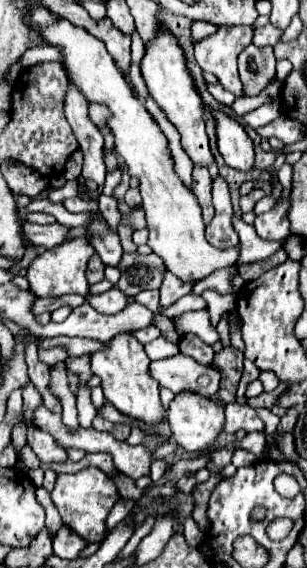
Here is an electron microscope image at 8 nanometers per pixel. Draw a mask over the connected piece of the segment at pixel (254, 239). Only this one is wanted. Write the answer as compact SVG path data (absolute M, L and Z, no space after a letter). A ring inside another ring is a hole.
M235 218L233 226L235 226L235 230L237 230L239 238L241 238L241 244L243 244L239 260L237 260L237 266L245 266L245 264L267 260L273 252L277 252L285 243L285 240L261 240L255 234L255 228L251 224L245 224L241 218Z

